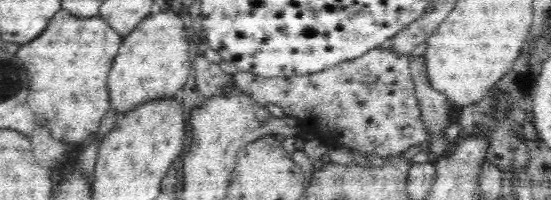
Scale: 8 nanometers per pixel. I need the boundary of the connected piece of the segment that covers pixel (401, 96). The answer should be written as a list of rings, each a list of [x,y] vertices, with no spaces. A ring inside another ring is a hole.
[[[377,47],[353,61],[343,62],[318,73],[292,78],[264,78],[240,71],[233,76],[233,82],[238,90],[262,106],[277,104],[282,107],[285,116],[318,120],[320,124],[327,125],[330,134],[337,137],[339,145],[352,152],[360,152],[366,157],[374,155],[386,158],[398,156],[413,146],[425,147],[429,142],[408,60],[408,55]]]

